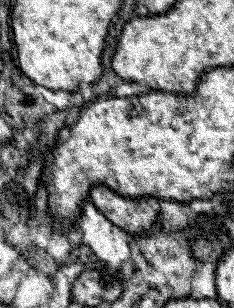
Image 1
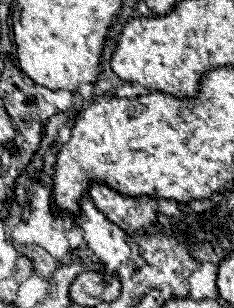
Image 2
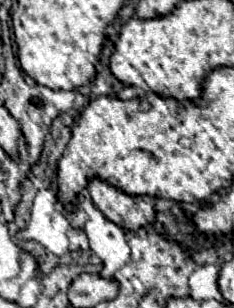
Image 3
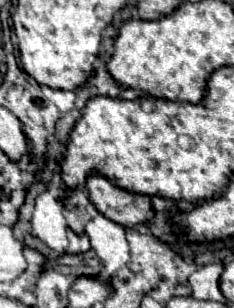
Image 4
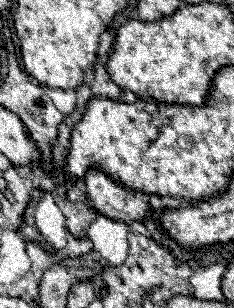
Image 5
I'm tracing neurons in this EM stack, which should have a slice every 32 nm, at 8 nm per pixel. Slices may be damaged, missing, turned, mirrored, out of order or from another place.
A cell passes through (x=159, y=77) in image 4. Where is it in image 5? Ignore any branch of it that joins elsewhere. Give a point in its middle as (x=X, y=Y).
(x=175, y=60)

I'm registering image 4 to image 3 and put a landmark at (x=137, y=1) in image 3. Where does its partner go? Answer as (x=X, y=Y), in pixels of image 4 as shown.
(x=137, y=1)

